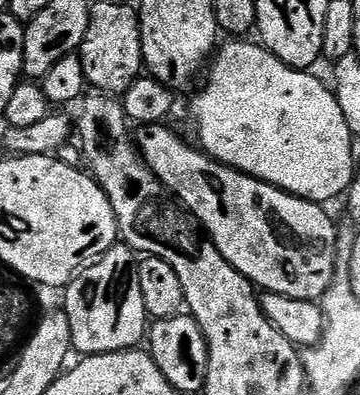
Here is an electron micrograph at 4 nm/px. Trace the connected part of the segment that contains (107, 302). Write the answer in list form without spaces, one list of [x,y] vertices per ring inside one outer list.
[[[126,245],[110,247],[94,263],[83,268],[62,292],[61,310],[69,321],[71,346],[80,356],[104,355],[118,351],[130,351],[144,342],[149,330],[149,316],[145,309],[145,297],[141,297],[139,259],[136,252]]]

